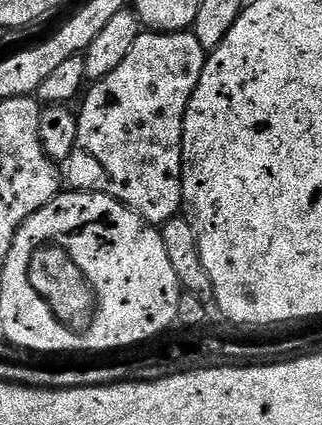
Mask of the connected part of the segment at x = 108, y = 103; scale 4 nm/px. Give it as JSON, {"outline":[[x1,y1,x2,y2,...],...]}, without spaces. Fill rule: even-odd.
{"outline":[[192,30,141,31,127,58,107,78,90,83,80,101,81,112,76,113,79,134,75,134,75,150,71,150,67,161,68,187,79,192,107,194,154,226,175,218,182,211,183,122,206,59,207,49,199,46,199,38,195,38]]}

